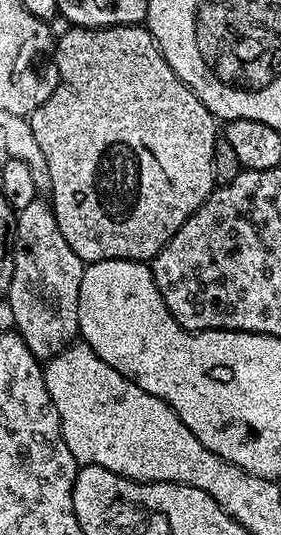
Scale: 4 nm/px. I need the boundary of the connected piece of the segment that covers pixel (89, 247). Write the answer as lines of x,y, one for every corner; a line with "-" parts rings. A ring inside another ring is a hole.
145,25
109,26
103,30
86,30
83,26
70,26
58,38
58,47
54,50
54,66
58,69
58,86
56,82
56,85
51,89
48,100
44,100
44,104
40,104
40,108
36,108
33,114
29,115
29,120
32,124
32,136
36,136
36,140
40,143
40,149
44,152
45,159
48,160
49,175
52,176
52,186
48,196
52,201
52,209
56,216
56,224
60,228
60,233
64,235
64,240
68,240
68,248
72,248
72,252
76,252
76,256
80,256
80,260
84,264
103,262
104,260
124,260
125,258
130,262
149,263
162,251
164,244
168,244
168,240
172,240
172,236
176,236
176,232
182,227
184,220
192,217
196,212
196,208
200,208
200,204
204,204
206,197
216,188
214,173
212,172
212,152
214,151
214,145
218,143
220,137
219,123
210,110
204,108
204,104
194,95
192,88
188,88
188,84
184,84
184,80
180,80
180,76
176,76
176,72
172,72
168,60
164,60
160,48
154,43
154,38

